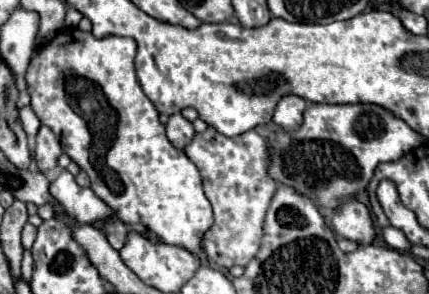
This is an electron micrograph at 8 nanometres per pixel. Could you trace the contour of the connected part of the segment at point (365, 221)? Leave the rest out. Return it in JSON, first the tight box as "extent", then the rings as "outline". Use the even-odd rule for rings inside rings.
{"extent":[333,201,375,243],"outline":[[[345,201],[333,215],[333,231],[349,241],[355,243],[373,243],[375,227],[369,215],[369,209],[359,201]]]}

